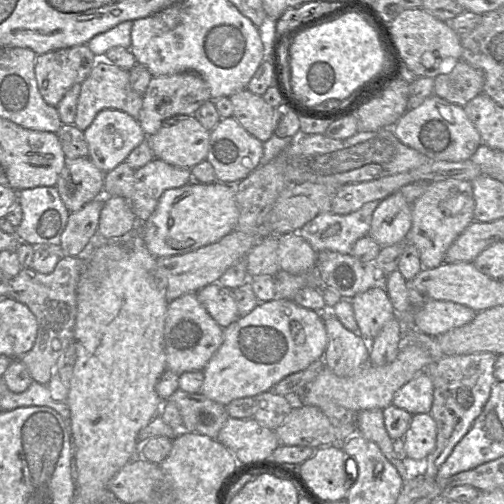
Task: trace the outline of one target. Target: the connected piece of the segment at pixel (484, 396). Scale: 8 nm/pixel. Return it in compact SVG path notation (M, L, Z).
M491 352L445 356L424 368L423 373L432 380L434 387L430 414L437 424L437 440L433 451L421 464L418 464L420 468L415 470L415 474L422 473L427 478L435 479L440 466L469 431L482 412L497 381L494 376L497 356Z

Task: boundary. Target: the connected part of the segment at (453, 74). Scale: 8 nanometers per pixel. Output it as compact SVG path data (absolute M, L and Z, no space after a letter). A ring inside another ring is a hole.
M459 59L453 68L434 78L436 96L464 107L470 100L483 92L484 74Z

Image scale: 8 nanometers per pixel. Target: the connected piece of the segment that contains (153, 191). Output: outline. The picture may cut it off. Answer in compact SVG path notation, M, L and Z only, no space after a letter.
M159 158L135 170L129 202L138 221L144 222L151 216L164 191L195 181L190 170L173 166Z

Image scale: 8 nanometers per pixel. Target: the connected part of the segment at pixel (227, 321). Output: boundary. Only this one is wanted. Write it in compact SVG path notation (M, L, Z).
M213 282L196 292L199 303L221 328L228 327L239 318L233 290Z

